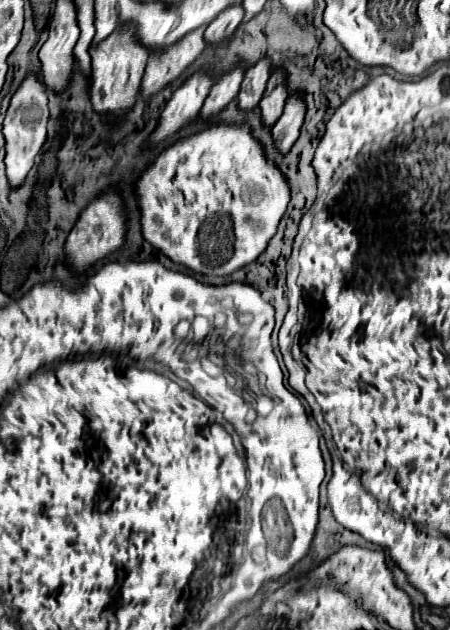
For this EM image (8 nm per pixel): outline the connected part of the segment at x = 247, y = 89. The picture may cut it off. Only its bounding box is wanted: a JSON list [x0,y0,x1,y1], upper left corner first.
[238,59,270,111]

